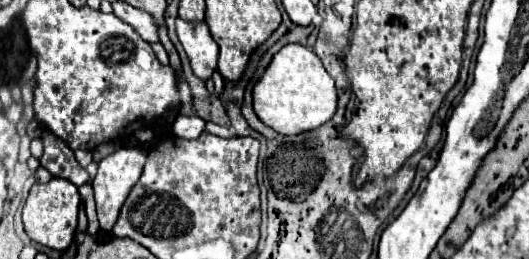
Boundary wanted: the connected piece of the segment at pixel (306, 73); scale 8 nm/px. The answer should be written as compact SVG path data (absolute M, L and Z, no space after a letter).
M285 44L269 62L263 76L253 86L255 114L279 134L301 134L331 120L337 108L333 78L323 68L317 54L301 44Z

